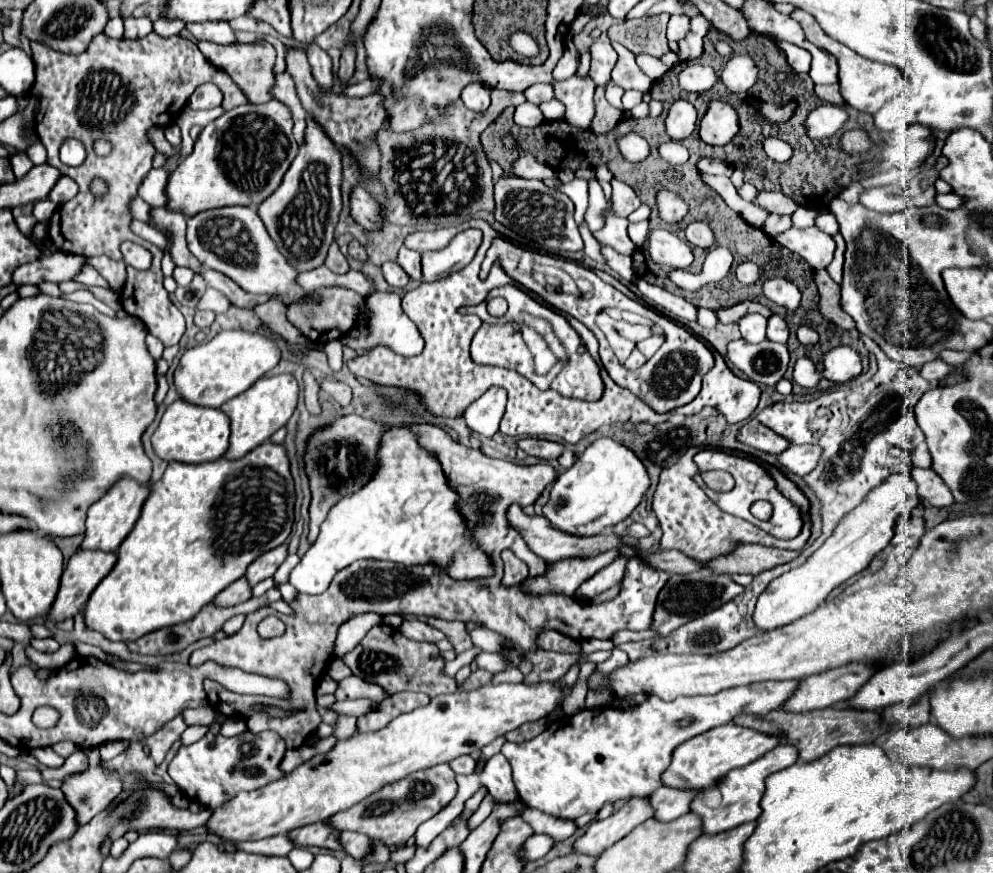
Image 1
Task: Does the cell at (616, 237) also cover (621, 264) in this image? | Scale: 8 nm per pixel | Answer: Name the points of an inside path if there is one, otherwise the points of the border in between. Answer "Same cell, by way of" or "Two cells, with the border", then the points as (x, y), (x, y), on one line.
Two cells, with the border (600, 243), (614, 248), (614, 250), (616, 250), (616, 252), (619, 252), (620, 254), (632, 257)

